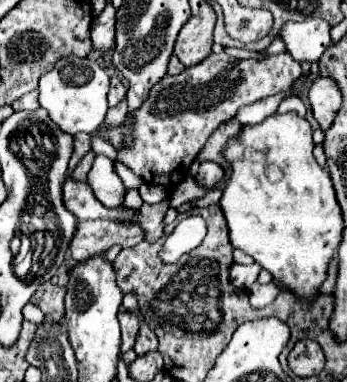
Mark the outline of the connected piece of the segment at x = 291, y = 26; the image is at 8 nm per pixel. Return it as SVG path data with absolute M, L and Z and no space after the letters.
M308 18L302 22L286 22L280 28L280 38L286 44L286 52L298 62L320 60L330 42L330 24L322 18Z

